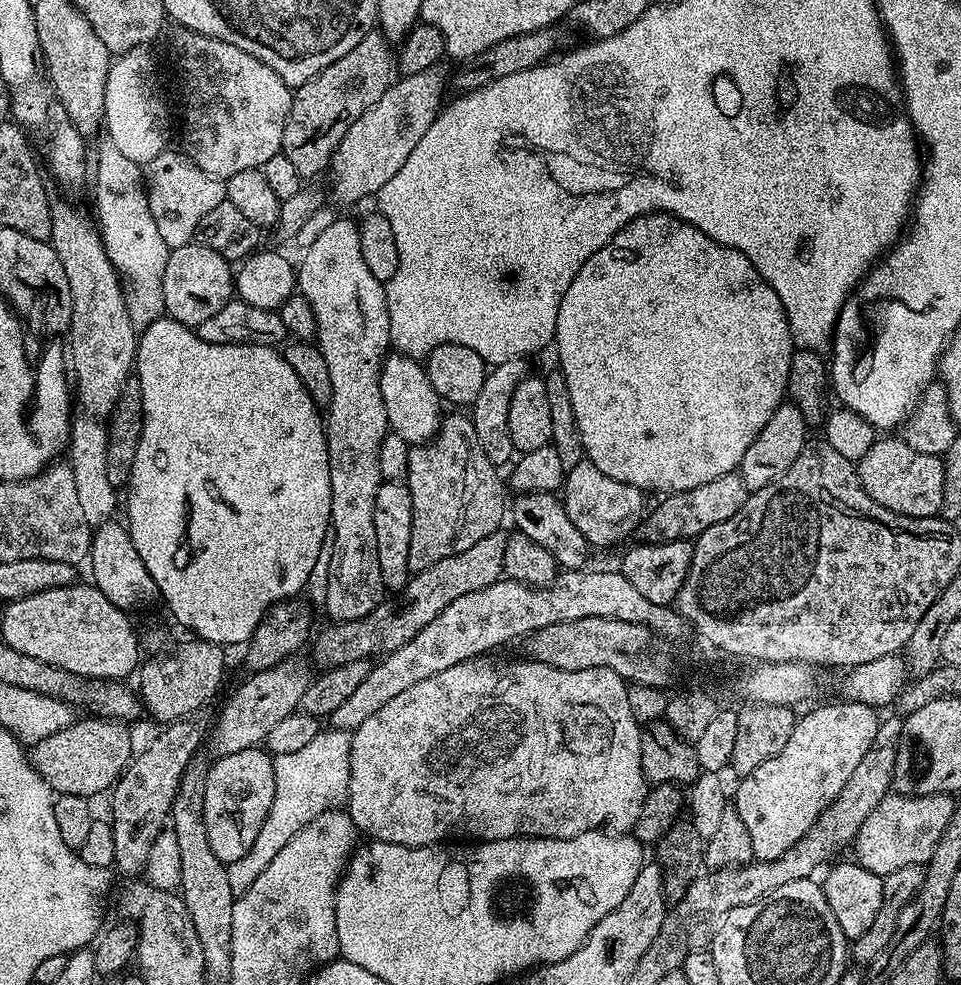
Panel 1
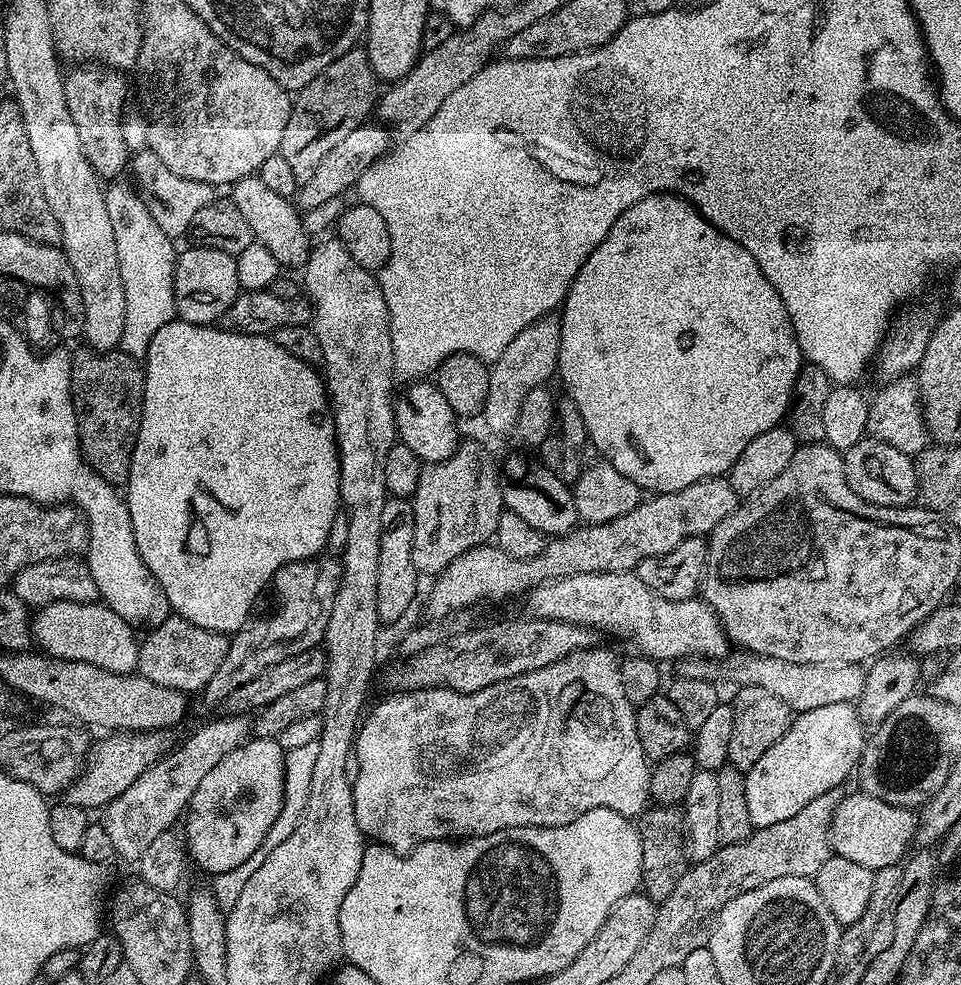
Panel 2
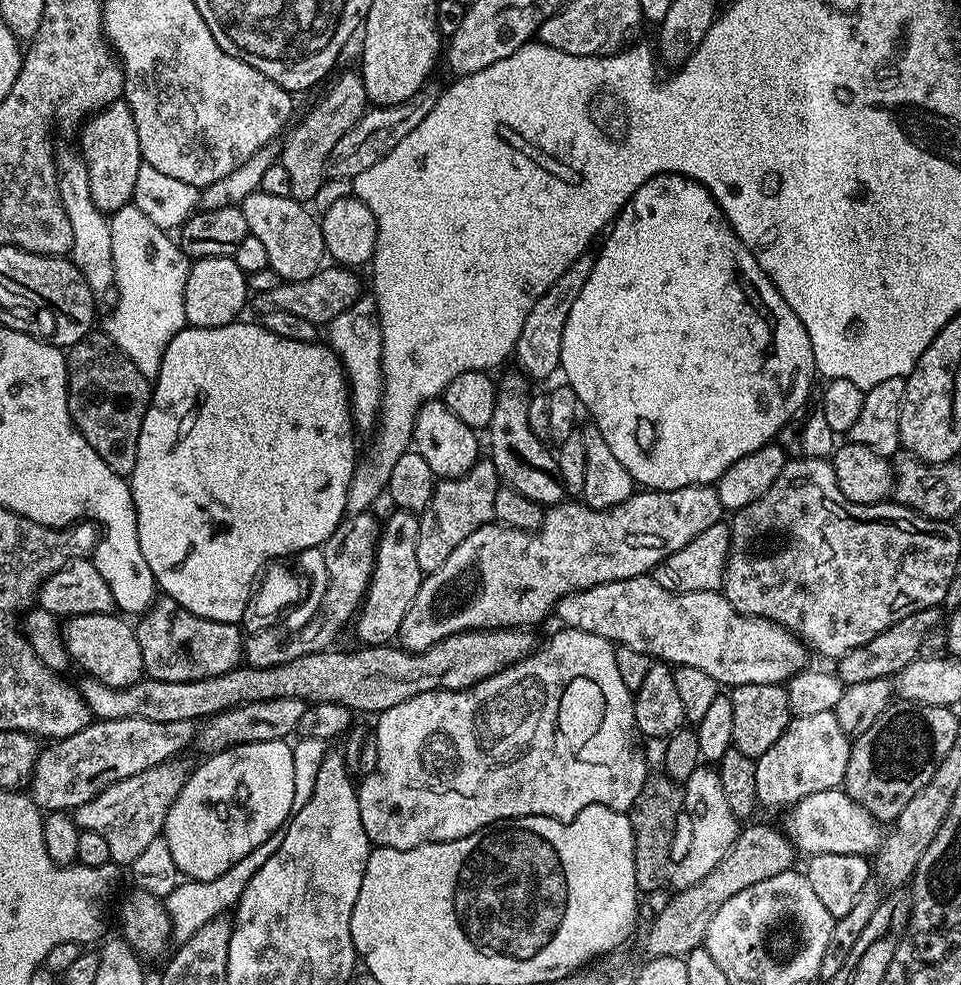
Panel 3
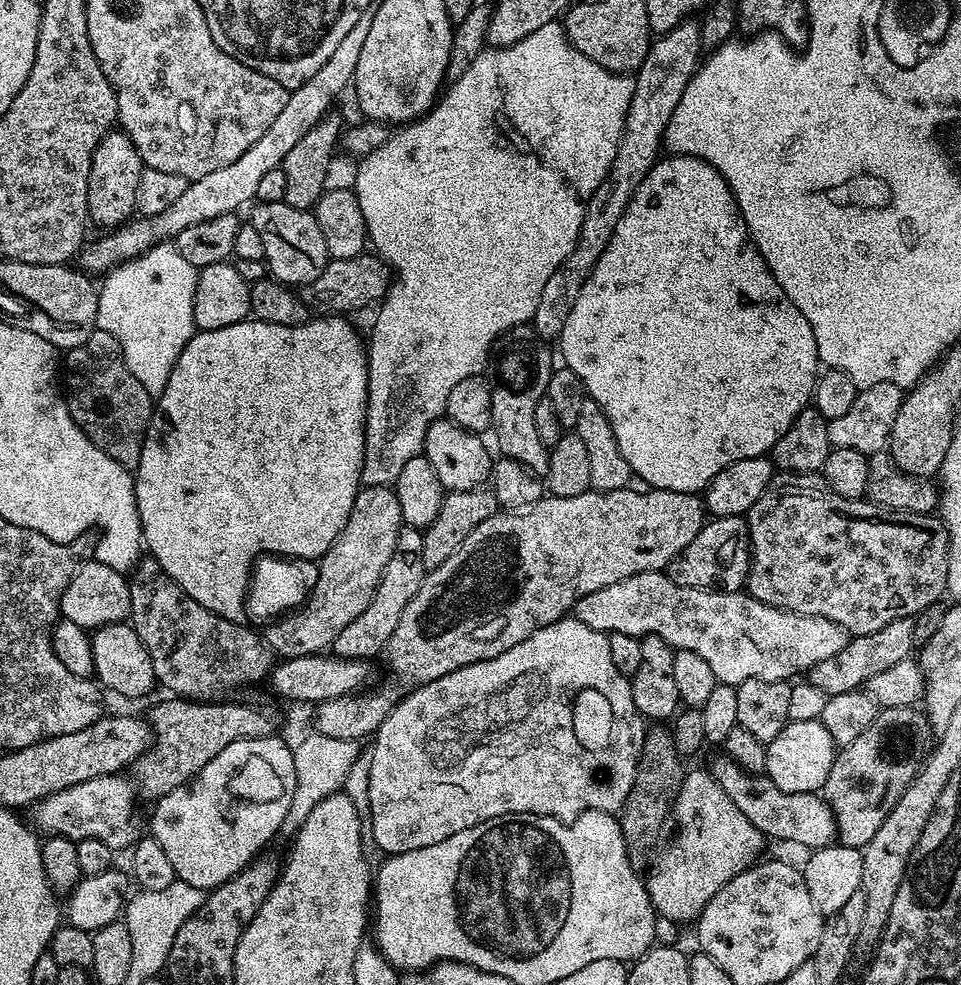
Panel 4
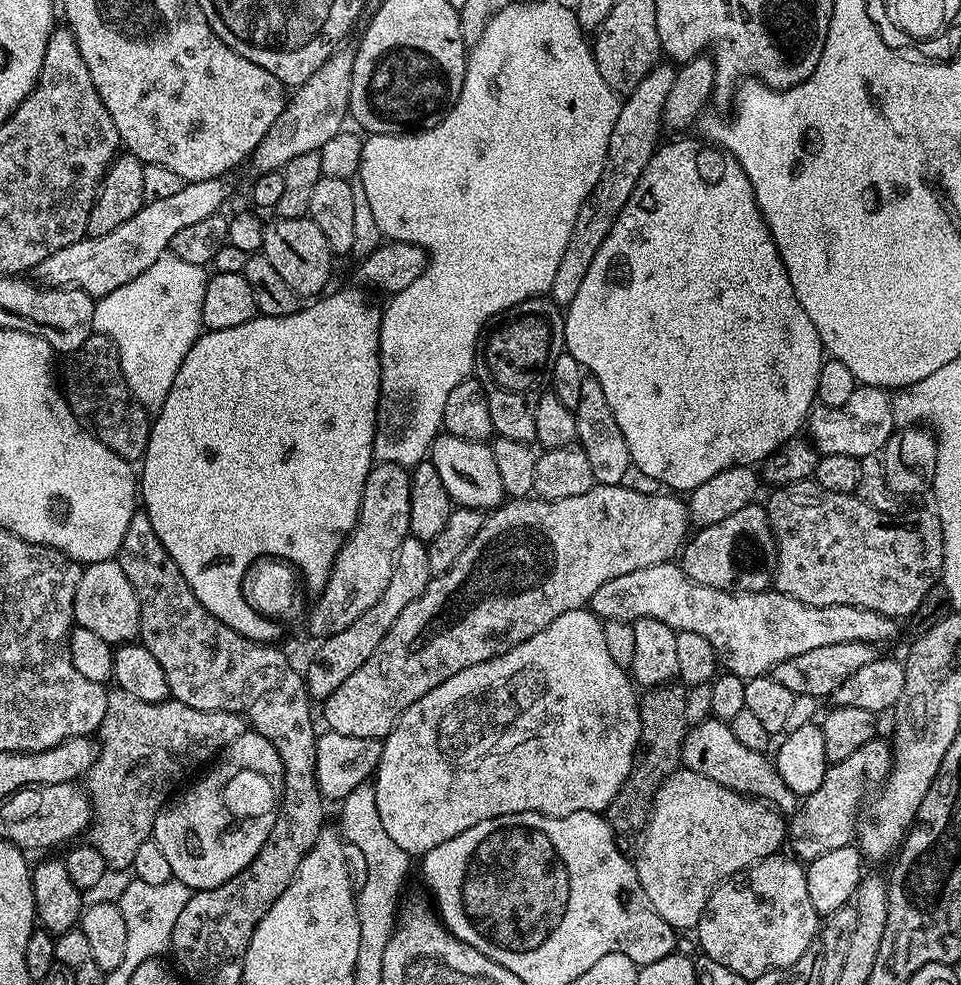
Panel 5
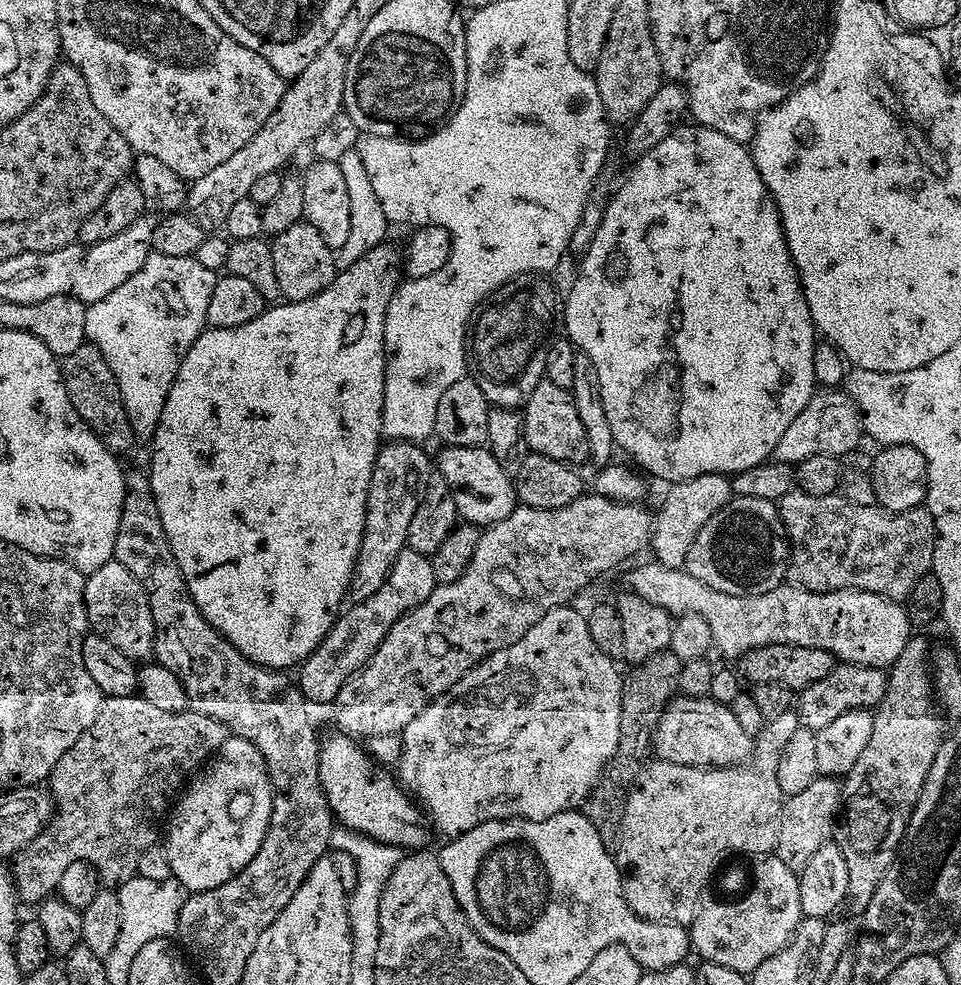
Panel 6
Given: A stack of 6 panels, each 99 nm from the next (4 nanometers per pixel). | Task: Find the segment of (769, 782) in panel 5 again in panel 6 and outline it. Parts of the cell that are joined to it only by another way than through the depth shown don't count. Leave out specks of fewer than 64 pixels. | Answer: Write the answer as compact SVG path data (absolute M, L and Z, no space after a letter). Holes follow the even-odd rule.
M677 695L664 707L662 718L656 724L656 731L652 733L651 747L655 755L666 762L674 762L682 766L695 768L733 768L742 764L752 754L754 738L742 730L738 718L734 718L731 707L720 704L711 696L682 696Z

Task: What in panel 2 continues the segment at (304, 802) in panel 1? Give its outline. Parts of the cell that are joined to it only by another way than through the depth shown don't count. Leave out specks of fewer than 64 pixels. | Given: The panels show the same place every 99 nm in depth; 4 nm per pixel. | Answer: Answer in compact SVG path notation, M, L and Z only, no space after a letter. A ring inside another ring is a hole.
M315 740L309 742L307 746L297 746L294 750L284 753L284 805L278 818L274 818L274 826L270 826L266 838L262 838L262 846L258 846L258 850L254 850L254 854L250 854L250 858L246 858L242 866L234 866L234 870L218 872L211 877L210 887L216 893L216 901L220 908L225 910L232 908L234 902L238 902L246 882L250 882L250 877L262 867L262 862L266 862L266 858L270 858L272 851L281 842L286 842L290 834L294 834L294 826L298 826L298 822L304 816L310 798L310 782L314 775L314 762L318 759L319 746L319 740Z

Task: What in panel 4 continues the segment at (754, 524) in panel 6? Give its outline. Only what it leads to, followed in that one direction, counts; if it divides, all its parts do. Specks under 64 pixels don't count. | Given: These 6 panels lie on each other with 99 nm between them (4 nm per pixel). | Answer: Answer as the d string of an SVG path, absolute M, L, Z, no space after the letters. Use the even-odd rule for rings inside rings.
M718 516L709 519L702 530L668 563L666 575L678 586L691 588L709 588L711 592L738 592L747 585L748 567L752 561L752 543L748 537L748 521L744 516Z

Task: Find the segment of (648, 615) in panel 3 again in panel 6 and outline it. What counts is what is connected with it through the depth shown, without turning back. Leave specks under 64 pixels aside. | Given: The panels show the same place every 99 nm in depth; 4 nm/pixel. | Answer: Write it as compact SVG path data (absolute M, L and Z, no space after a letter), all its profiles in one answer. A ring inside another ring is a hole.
M649 562L632 568L625 574L628 583L627 591L633 596L646 598L646 602L654 602L672 613L673 617L683 612L693 612L706 618L706 626L710 626L710 634L715 651L724 656L739 658L758 646L771 644L793 644L794 646L810 646L818 650L826 650L837 661L845 664L861 664L875 668L889 669L892 663L902 654L902 646L913 635L912 623L908 621L908 610L903 603L888 600L873 592L863 592L857 588L834 590L833 592L811 592L799 588L794 583L785 582L774 590L766 590L766 594L753 596L735 596L722 594L722 590L710 590L706 582L698 582L689 572L679 568L667 568L664 564Z

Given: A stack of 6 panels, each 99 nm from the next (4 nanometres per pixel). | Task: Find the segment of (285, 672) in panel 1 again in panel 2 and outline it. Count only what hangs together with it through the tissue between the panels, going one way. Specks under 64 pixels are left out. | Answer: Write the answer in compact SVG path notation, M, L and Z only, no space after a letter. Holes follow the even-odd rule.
M221 715L219 719L190 733L173 752L172 749L165 751L155 764L140 775L134 786L127 788L103 809L104 829L114 841L114 850L121 861L138 862L144 851L158 838L158 834L173 831L185 815L188 803L192 800L194 790L198 790L202 778L206 778L206 774L210 774L210 770L214 770L214 766L218 766L218 762L222 762L226 754L249 739L250 720L247 715Z

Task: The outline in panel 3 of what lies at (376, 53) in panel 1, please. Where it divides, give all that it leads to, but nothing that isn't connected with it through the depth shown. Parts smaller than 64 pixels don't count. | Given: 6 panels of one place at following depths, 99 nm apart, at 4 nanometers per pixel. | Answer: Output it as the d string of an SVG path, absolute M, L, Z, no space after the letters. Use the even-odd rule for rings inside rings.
M352 70L335 76L331 77L324 97L300 121L295 121L296 129L283 137L284 148L282 144L278 152L279 163L284 164L286 171L290 173L291 197L294 200L305 202L317 194L318 188L326 179L330 150L334 150L338 138L342 138L342 134L346 134L346 130L354 126L354 122L363 118L370 104L364 79L360 77L359 71Z

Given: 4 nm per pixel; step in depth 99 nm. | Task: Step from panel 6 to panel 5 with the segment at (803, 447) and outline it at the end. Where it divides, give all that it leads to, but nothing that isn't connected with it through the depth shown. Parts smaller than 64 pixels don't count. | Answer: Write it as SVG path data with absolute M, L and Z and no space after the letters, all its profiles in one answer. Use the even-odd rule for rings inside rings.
M857 386L842 406L813 407L806 421L806 436L821 456L846 454L862 457L877 455L894 431L892 396L885 389Z

